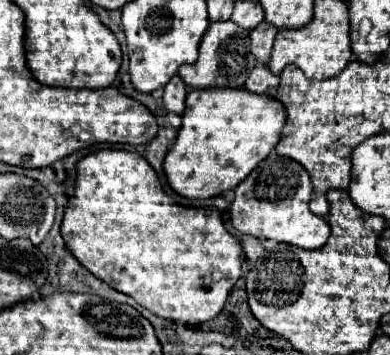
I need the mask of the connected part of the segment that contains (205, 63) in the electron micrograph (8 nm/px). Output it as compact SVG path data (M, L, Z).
M232 20L228 22L214 22L206 30L200 42L200 56L196 64L180 66L178 74L190 88L242 88L250 70L256 66L254 56L250 54L250 36L248 30L242 30Z

